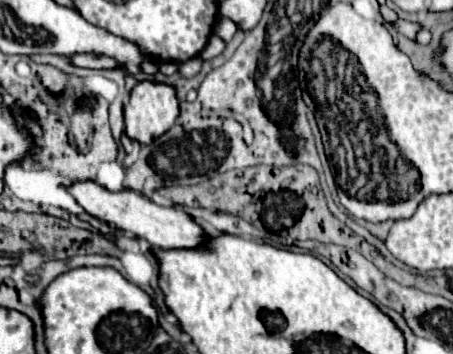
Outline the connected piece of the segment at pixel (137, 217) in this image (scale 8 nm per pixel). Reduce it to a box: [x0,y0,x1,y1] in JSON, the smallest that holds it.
[70,182,208,250]

